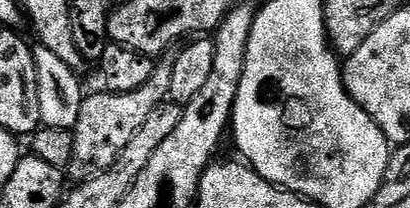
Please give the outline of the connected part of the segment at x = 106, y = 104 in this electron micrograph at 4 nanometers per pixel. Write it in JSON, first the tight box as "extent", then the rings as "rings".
{"extent":[68,56,173,183],"rings":[[[166,56],[155,65],[148,84],[136,92],[124,94],[87,93],[80,104],[80,120],[74,125],[74,158],[70,161],[68,174],[75,183],[87,182],[105,170],[110,170],[112,164],[128,148],[132,136],[144,128],[144,120],[156,112],[156,108],[167,101],[172,88],[172,64],[173,57]]]}

